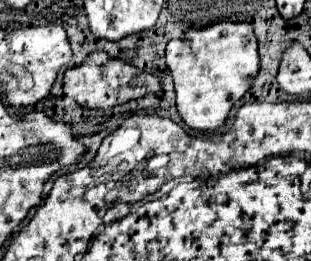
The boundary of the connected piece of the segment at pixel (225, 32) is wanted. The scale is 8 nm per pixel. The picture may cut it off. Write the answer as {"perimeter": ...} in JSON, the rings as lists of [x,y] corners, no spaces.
{"perimeter":[[[217,22],[201,30],[189,30],[183,38],[167,44],[165,58],[175,82],[179,116],[189,128],[205,134],[225,124],[233,104],[245,96],[259,74],[257,38],[247,22]]]}

